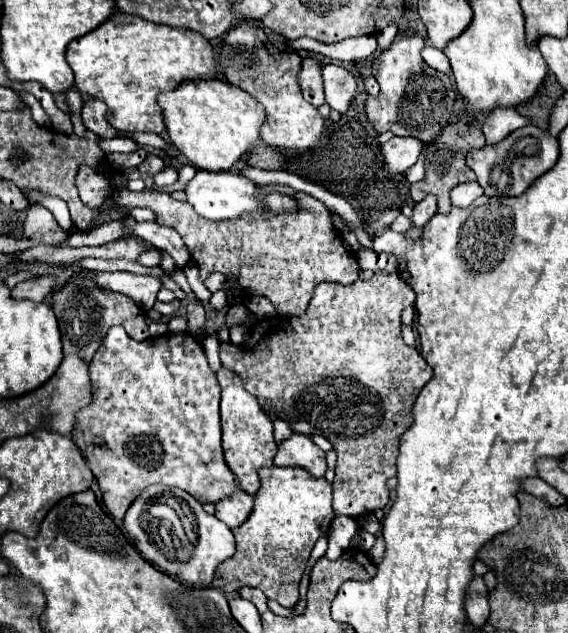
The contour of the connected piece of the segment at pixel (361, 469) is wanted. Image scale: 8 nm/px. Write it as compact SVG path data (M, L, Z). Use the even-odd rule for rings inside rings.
M375 273L369 281L357 279L351 285L337 285L337 283L321 283L315 289L313 299L309 301L309 307L303 315L299 317L269 317L261 319L255 323L249 331L249 339L241 345L233 345L231 341L221 343L219 355L221 363L225 369L231 369L237 373L245 385L245 389L259 399L261 409L267 413L275 413L277 417L285 419L293 433L321 433L329 443L333 443L333 449L337 453L337 469L335 469L335 481L333 481L333 509L335 515L349 515L349 517L359 517L377 509L383 509L389 503L389 489L387 489L387 479L391 479L397 473L395 459L399 453L399 437L407 431L407 427L413 425L413 401L421 393L423 385L431 379L431 367L425 363L425 359L419 355L415 347L405 345L401 337L401 311L409 305L415 303L415 293L413 289L397 275L397 273Z

